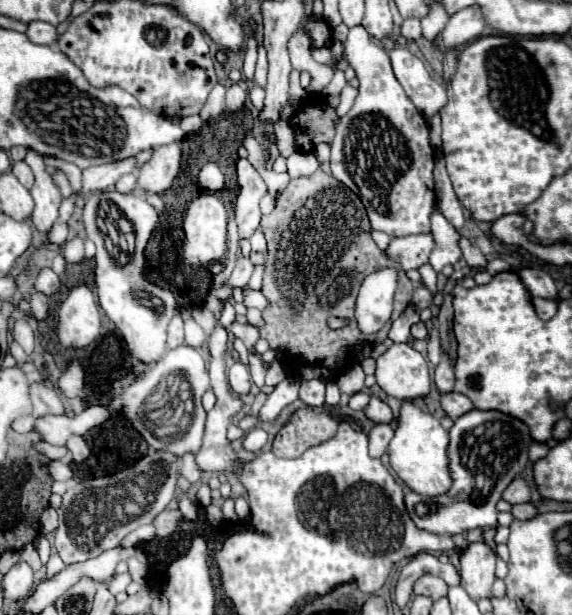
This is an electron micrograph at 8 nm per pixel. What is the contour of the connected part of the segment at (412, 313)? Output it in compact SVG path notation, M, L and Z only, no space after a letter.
M409 304L405 308L405 312L397 318L397 322L393 322L393 326L389 330L389 338L393 342L407 342L409 338L413 338L411 336L411 326L417 324L417 322L419 322L419 308Z

